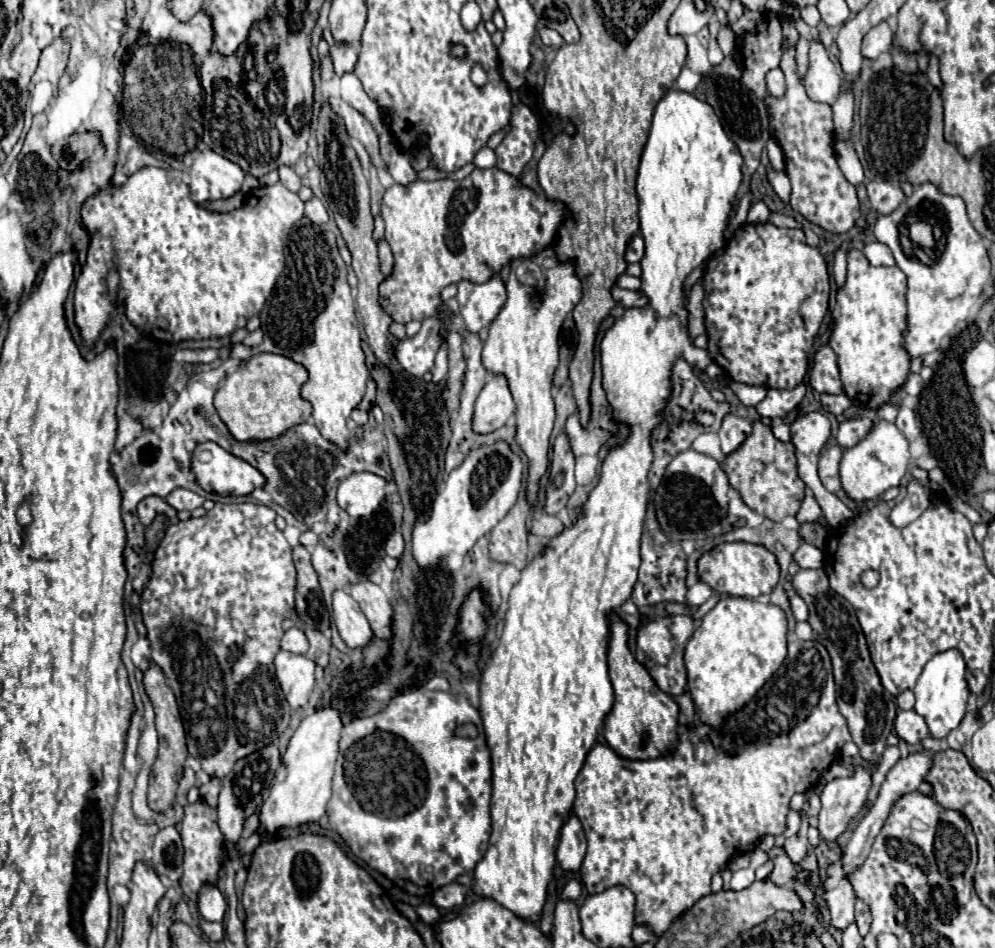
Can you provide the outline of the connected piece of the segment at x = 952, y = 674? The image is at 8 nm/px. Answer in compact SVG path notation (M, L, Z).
M955 648L945 650L945 652L937 652L923 668L913 692L915 692L915 712L921 714L927 720L929 732L935 738L943 738L947 736L953 728L957 728L957 724L961 724L963 716L967 714L967 698L969 698L969 688L965 684L965 672L967 672L967 664L961 656L961 652L957 652Z

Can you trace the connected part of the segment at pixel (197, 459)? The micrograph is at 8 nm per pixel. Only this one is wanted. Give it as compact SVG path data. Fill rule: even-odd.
M215 442L197 444L197 448L193 450L193 456L191 456L191 470L197 476L197 484L205 492L217 492L217 494L223 494L223 496L247 496L255 488L261 488L263 482L265 482L261 472L257 472L251 464L235 458L233 454L229 454L227 450L223 450Z

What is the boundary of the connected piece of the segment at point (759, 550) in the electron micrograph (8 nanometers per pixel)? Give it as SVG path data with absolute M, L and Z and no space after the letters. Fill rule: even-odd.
M749 542L719 544L711 552L705 552L699 560L699 578L707 582L715 592L743 598L759 598L761 594L771 594L779 582L779 562L773 552L765 546Z

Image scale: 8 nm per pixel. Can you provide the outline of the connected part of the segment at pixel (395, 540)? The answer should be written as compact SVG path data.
M393 534L385 544L385 554L391 558L401 558L403 554L403 538L401 534Z

